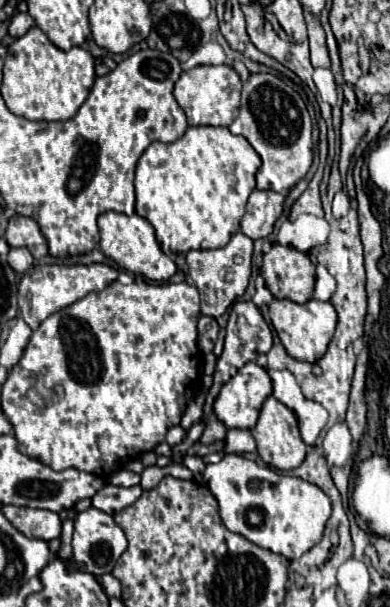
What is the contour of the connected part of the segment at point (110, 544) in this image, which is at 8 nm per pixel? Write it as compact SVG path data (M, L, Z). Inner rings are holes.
M94 507L78 513L78 517L74 519L74 535L72 535L72 561L76 565L82 565L80 571L92 573L92 575L112 573L118 557L124 551L126 551L126 535L114 523L112 515L98 511Z

